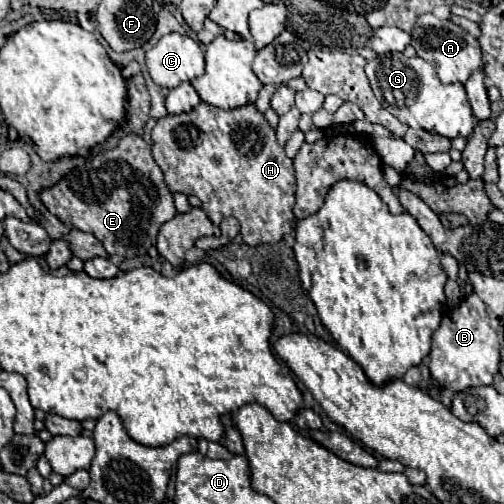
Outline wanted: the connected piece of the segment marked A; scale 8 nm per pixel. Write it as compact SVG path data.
M424 14L418 18L410 34L414 38L412 46L416 48L416 54L436 68L442 84L450 84L450 82L464 84L476 70L484 70L482 48L478 40L450 20L440 20L434 14Z

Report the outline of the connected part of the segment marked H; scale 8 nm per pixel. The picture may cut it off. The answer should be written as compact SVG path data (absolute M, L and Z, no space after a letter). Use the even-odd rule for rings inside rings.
M200 104L192 112L160 118L152 130L152 156L162 168L166 184L172 192L186 196L194 194L202 200L206 216L218 226L222 218L234 216L240 222L240 234L248 246L276 244L294 228L294 166L284 154L284 148L276 142L276 132L264 120L264 114L254 104L238 110L220 110L210 104Z

